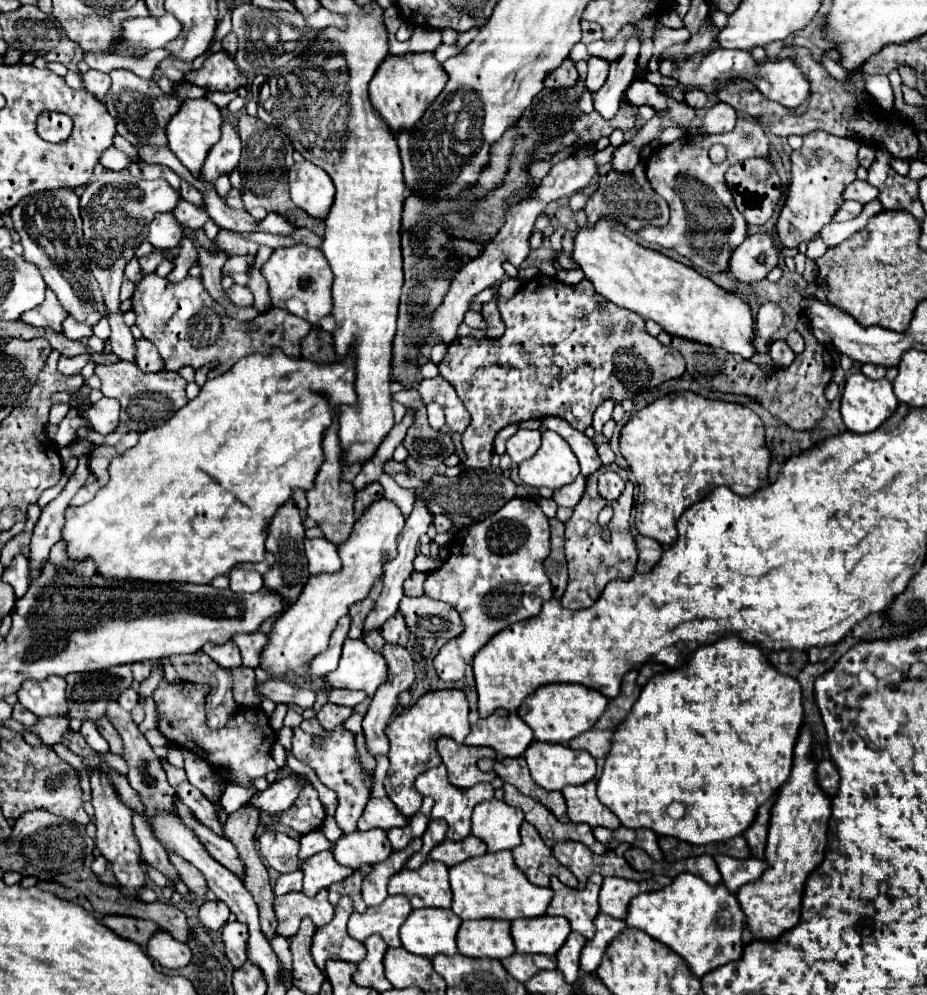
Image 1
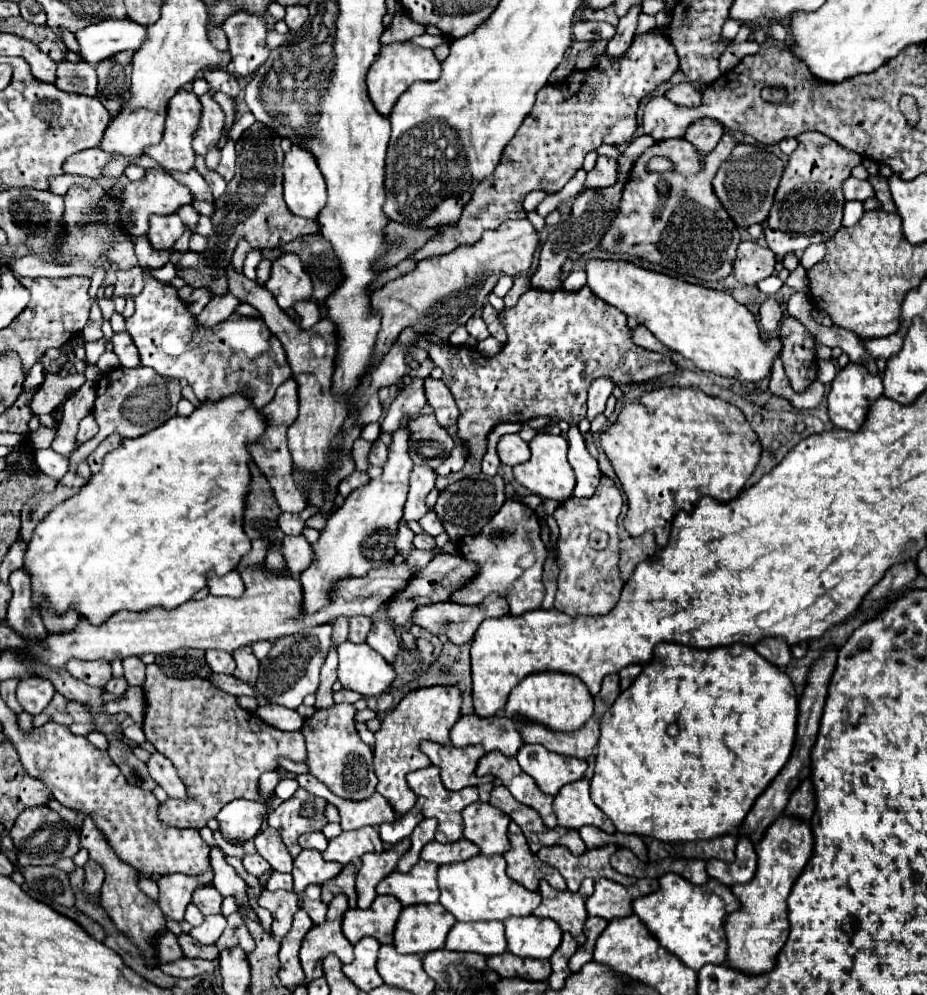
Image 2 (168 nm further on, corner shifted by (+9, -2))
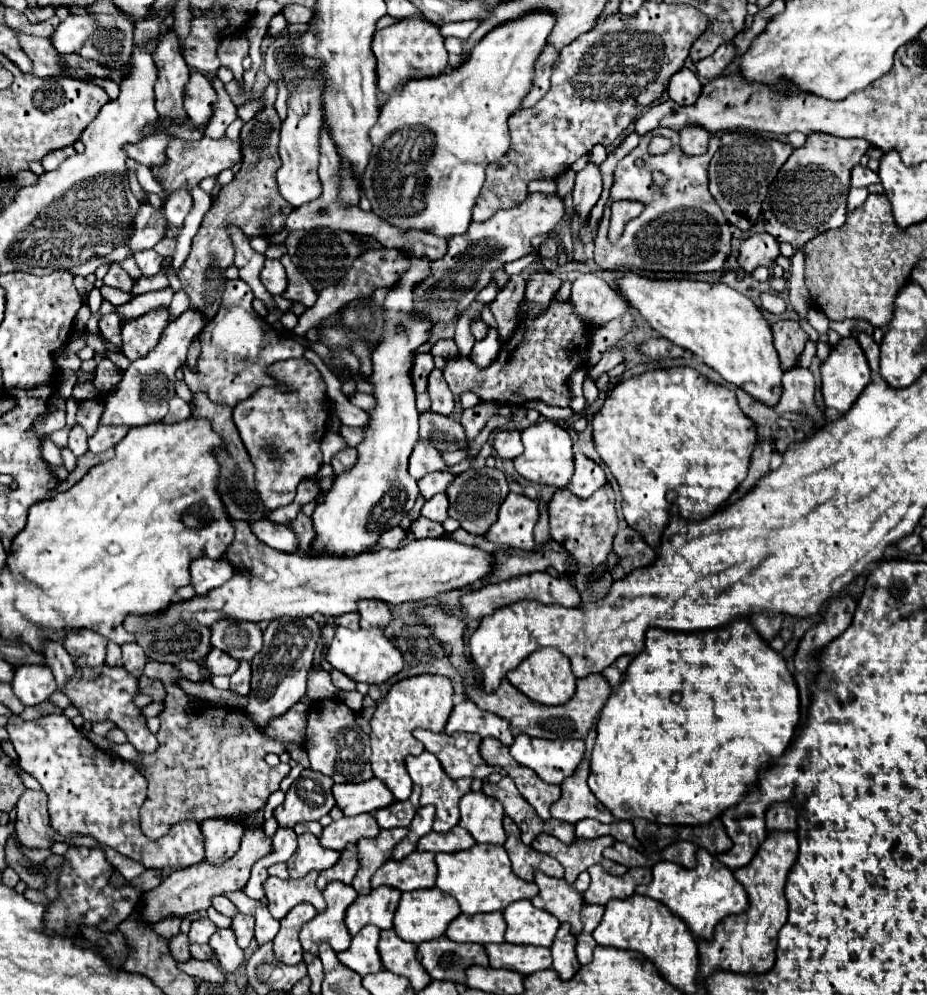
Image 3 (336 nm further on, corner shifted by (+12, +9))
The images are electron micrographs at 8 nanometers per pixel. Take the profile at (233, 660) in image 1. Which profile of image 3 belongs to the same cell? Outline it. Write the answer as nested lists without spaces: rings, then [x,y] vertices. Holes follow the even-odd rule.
[[[211,649],[205,657],[205,667],[211,675],[233,675],[239,667],[239,661],[223,653],[221,649]]]

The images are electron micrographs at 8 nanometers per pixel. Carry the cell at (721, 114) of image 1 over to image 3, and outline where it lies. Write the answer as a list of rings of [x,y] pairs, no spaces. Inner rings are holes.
[[[685,127],[685,131],[681,131],[679,137],[679,147],[685,155],[703,155],[707,151],[709,133],[701,127]]]

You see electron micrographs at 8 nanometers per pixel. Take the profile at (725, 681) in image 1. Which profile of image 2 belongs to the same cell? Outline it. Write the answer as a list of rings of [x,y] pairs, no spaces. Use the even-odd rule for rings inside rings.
[[[662,642],[654,650],[654,660],[644,666],[642,674],[634,680],[634,684],[628,690],[624,690],[614,702],[614,706],[602,716],[600,724],[602,734],[595,752],[596,770],[594,778],[590,780],[590,796],[594,804],[598,804],[598,808],[614,822],[616,830],[624,834],[652,836],[662,842],[694,842],[694,840],[712,840],[724,834],[734,834],[738,832],[738,826],[752,808],[754,800],[764,792],[764,788],[776,778],[776,774],[788,762],[796,736],[796,714],[798,714],[798,700],[794,696],[792,680],[780,668],[760,658],[754,650],[750,652],[740,644],[698,650],[698,648],[688,648],[684,644]]]

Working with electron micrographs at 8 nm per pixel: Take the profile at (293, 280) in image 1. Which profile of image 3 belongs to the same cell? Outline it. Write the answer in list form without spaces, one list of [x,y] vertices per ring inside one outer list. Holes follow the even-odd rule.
[[[265,259],[265,265],[261,269],[259,279],[263,281],[265,289],[271,295],[281,295],[287,289],[287,283],[289,283],[287,275],[285,275],[285,269],[283,269],[279,259]]]

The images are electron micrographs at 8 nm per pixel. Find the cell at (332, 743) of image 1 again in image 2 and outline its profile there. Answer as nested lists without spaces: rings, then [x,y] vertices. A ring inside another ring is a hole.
[[[334,704],[328,710],[318,710],[302,724],[302,734],[306,738],[306,766],[312,776],[318,776],[328,790],[346,800],[366,800],[374,794],[376,774],[372,764],[372,750],[360,740],[354,728],[356,708],[352,704]]]

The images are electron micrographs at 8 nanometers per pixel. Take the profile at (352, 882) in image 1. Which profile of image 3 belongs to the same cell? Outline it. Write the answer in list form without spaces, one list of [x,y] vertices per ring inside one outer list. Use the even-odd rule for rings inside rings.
[[[347,845],[343,851],[341,851],[341,859],[319,873],[319,879],[317,879],[317,889],[325,889],[325,885],[329,881],[341,881],[341,883],[347,883],[351,885],[355,873],[359,869],[359,861],[357,861],[357,847],[355,845]]]

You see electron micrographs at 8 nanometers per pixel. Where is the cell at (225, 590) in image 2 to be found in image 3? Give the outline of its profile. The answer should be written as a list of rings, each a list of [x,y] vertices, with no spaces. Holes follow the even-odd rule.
[[[193,559],[191,561],[191,587],[195,589],[195,595],[207,595],[207,591],[227,583],[233,575],[233,567],[227,559]]]

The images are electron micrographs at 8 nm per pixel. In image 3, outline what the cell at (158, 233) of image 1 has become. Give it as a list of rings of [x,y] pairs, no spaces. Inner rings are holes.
[[[149,249],[149,251],[139,251],[139,253],[135,253],[133,257],[135,257],[137,267],[141,269],[141,275],[143,275],[143,277],[153,277],[153,275],[161,269],[163,257],[157,255],[153,249]]]

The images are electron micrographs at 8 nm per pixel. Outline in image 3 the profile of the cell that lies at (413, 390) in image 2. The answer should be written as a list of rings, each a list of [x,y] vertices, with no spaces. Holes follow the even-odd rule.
[[[421,353],[421,355],[415,357],[413,381],[415,381],[415,391],[417,393],[423,393],[427,389],[427,377],[429,377],[433,367],[435,367],[435,363],[433,363],[433,355],[431,353]]]

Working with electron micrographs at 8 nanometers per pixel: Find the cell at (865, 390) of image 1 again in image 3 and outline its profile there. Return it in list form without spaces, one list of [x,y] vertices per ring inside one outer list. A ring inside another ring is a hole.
[[[855,337],[841,339],[835,347],[831,347],[829,357],[821,363],[821,391],[823,391],[825,405],[837,409],[839,413],[845,413],[855,403],[855,399],[861,395],[861,391],[869,381],[871,381],[869,363]]]

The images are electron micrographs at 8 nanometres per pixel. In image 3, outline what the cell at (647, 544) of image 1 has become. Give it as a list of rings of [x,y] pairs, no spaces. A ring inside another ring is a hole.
[[[631,527],[617,531],[613,539],[613,551],[619,555],[619,565],[613,569],[615,581],[627,577],[639,567],[649,567],[655,561],[655,551]]]

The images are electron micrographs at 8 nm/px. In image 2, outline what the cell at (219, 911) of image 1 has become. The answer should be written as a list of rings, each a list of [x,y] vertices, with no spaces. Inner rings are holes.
[[[212,914],[212,916],[204,916],[204,922],[192,928],[190,936],[194,936],[202,944],[214,944],[224,928],[226,928],[226,918],[220,914]]]

